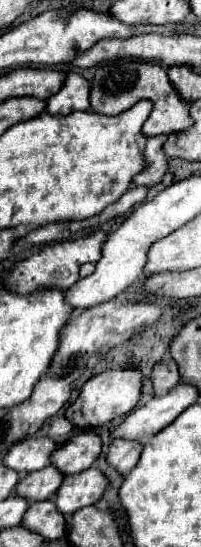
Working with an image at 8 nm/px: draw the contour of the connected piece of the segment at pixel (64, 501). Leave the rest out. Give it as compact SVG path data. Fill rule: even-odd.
M90 467L78 475L66 475L54 501L58 511L62 511L64 515L72 515L86 505L98 503L106 487L108 487L108 477L100 469Z

